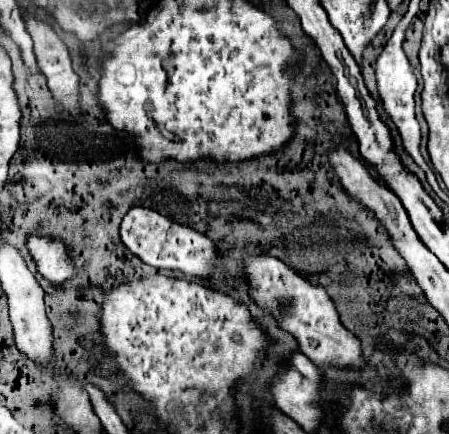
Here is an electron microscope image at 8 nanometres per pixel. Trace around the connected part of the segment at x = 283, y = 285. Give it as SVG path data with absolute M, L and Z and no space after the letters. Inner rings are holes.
M254 254L242 260L242 272L250 284L250 298L264 312L270 314L276 324L292 334L298 342L302 354L306 354L314 364L328 366L352 366L360 364L360 342L342 324L334 308L334 302L322 286L310 284L304 276L294 272L282 260L270 254Z

